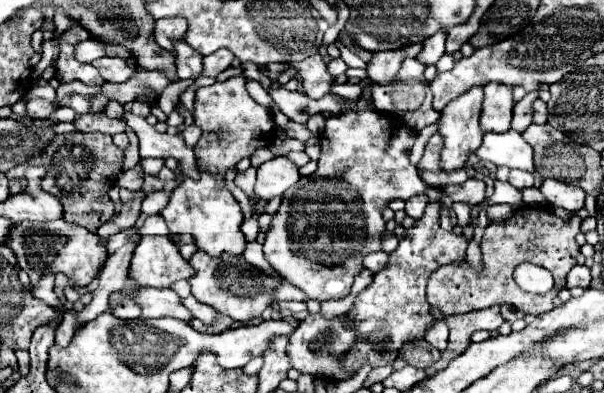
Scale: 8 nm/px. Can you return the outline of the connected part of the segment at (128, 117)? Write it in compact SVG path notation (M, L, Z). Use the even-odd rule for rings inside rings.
M123 112L125 124L135 132L139 138L139 156L141 158L167 158L173 156L175 160L183 162L183 174L191 178L199 178L199 170L195 166L193 150L185 146L181 136L169 136L157 132L145 118L135 116L131 112Z

